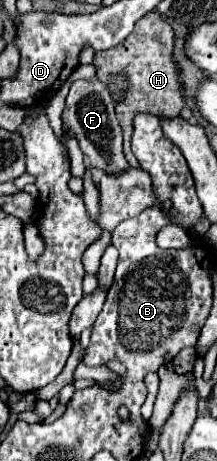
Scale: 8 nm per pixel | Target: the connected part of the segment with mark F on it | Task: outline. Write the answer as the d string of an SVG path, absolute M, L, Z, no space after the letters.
M74 81L70 87L70 93L66 97L66 109L62 111L62 121L70 127L70 131L76 135L82 153L86 161L102 171L124 171L128 167L124 155L122 155L122 129L118 125L114 103L110 99L108 89L98 81Z

